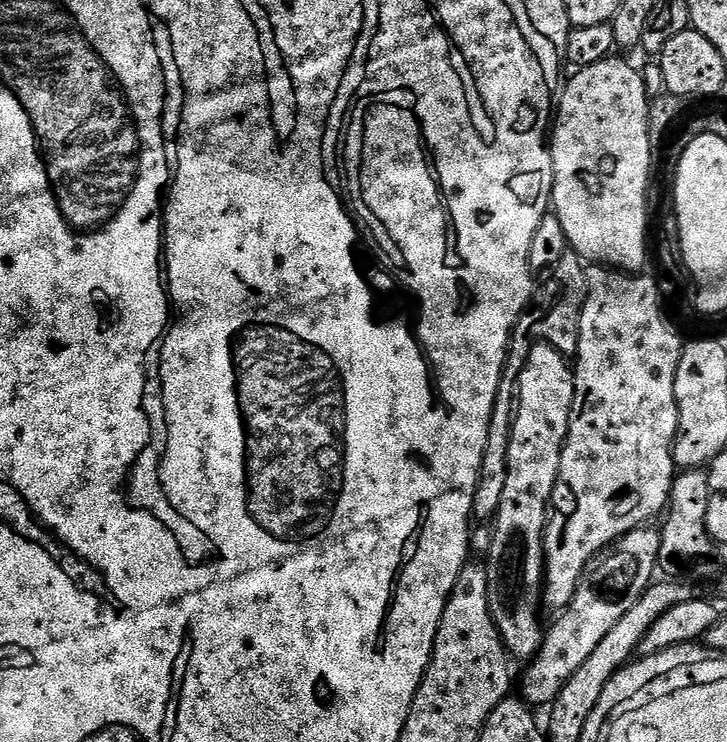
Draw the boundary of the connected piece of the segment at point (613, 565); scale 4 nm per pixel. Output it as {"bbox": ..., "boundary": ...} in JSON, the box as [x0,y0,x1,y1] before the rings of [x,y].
{"bbox":[523,530,660,705],"boundary":[[[637,530],[619,537],[602,554],[592,557],[580,579],[574,598],[567,608],[559,613],[553,628],[544,633],[542,646],[532,657],[524,672],[523,699],[529,705],[551,705],[558,698],[562,686],[574,678],[578,666],[590,658],[598,642],[614,630],[614,626],[642,598],[642,594],[653,583],[652,575],[658,572],[660,562],[660,533]]]}

